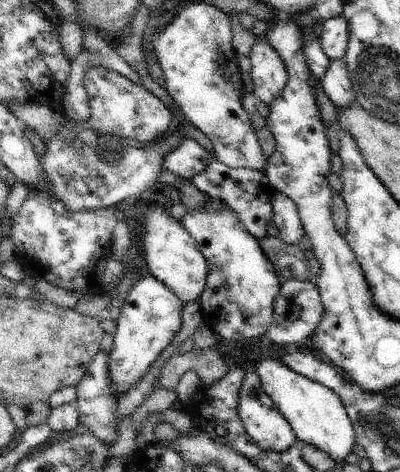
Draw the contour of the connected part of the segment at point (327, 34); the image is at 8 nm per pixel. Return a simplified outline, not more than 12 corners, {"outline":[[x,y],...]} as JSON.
{"outline":[[342,16],[322,23],[320,44],[330,60],[346,56],[350,29]]}

